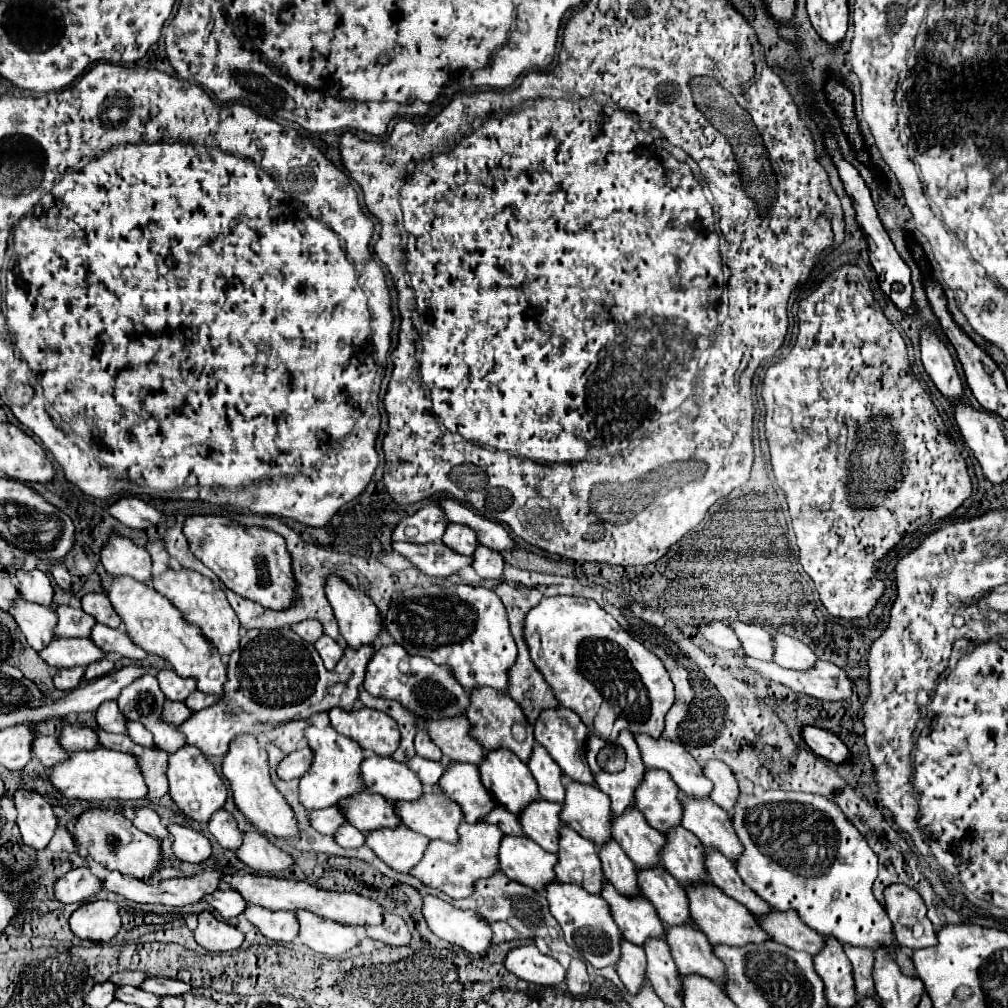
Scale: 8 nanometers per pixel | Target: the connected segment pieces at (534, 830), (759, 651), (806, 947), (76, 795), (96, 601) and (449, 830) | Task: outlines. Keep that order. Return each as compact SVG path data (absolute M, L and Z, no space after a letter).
M537 799L519 815L527 837L533 839L535 843L539 843L549 853L559 853L561 829L567 825L559 817L561 809L563 809L563 805L559 805L559 803Z
M727 619L727 625L735 631L737 639L741 641L743 651L749 657L771 659L771 633L769 631L751 623L743 623L739 619Z
M773 911L765 917L759 917L759 921L773 941L779 941L795 951L805 951L815 957L825 947L825 939L817 931L811 931L811 927L807 927L799 915L795 915L795 911Z
M103 747L95 751L71 753L71 759L67 763L61 763L49 771L49 779L69 799L143 799L147 795L147 783L137 759L129 753L119 753Z
M89 593L81 599L83 603L83 611L89 613L91 617L95 617L99 623L109 625L109 627L119 627L121 619L115 613L115 609L111 607L111 601L107 599L107 595L101 593Z
M427 791L423 799L415 803L395 803L399 807L399 817L403 825L415 833L429 839L441 839L447 843L459 843L459 823L463 821L463 811L457 803L451 803L447 795L437 795Z

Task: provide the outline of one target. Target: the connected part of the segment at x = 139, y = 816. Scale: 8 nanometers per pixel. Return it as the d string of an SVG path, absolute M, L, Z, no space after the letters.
M137 807L137 809L135 809L133 825L135 825L139 831L151 835L151 837L159 837L159 839L165 839L165 837L167 837L167 829L161 825L159 815L157 815L151 807Z

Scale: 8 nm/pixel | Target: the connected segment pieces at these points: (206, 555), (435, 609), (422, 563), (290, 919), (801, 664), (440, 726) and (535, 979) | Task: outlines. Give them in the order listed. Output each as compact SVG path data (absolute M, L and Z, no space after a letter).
M193 515L187 517L185 521L185 537L191 545L191 551L195 553L195 557L207 565L223 583L225 587L229 587L231 591L239 593L245 599L251 599L267 609L283 609L287 605L291 605L293 597L295 597L295 579L291 575L291 557L287 555L287 547L285 547L285 539L281 535L275 535L273 531L267 529L245 529L233 521L229 521L227 517L217 517L217 515Z
M473 585L405 589L391 601L385 627L409 655L421 655L439 665L451 665L455 677L467 691L479 687L491 687L499 693L507 691L509 669L517 661L517 645L509 629L507 611L491 589Z
M393 543L393 549L431 577L449 577L459 573L463 567L473 565L473 557L459 555L451 551L445 543L431 543L431 545Z
M249 905L243 915L271 941L291 943L297 937L299 923L295 923L295 911L269 911L265 907Z
M775 631L773 633L773 661L783 669L807 669L813 667L817 657L815 653L801 641Z
M455 717L455 719L439 719L439 721L425 721L431 739L441 747L443 755L449 761L455 763L473 763L481 765L485 761L487 751L479 741L471 735L471 723L467 723L467 717Z
M533 943L511 949L503 965L509 973L535 985L559 985L565 979L565 969L553 957L543 955Z

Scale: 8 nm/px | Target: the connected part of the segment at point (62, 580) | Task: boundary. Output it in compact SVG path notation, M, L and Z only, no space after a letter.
M55 563L53 569L51 569L51 575L53 575L53 579L57 581L57 585L59 585L61 589L71 591L71 587L73 587L73 577L71 577L71 573L67 571L67 567L65 567L63 563Z

